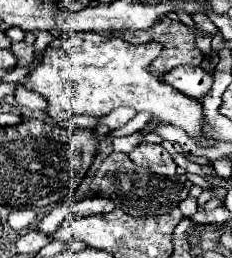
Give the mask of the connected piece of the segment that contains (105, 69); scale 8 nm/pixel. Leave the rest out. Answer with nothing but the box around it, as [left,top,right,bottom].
[25,32,211,142]

